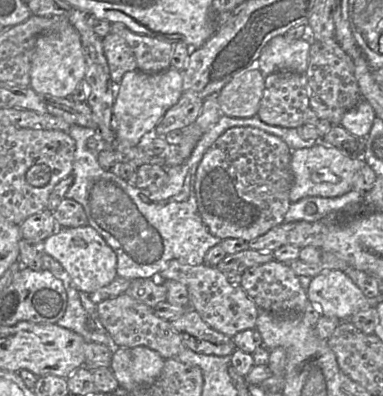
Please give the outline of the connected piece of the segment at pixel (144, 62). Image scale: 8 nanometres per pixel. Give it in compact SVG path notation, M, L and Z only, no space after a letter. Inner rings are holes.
M112 23L111 32L122 37L131 47L139 70L158 73L171 67L174 44L131 31L123 23Z

